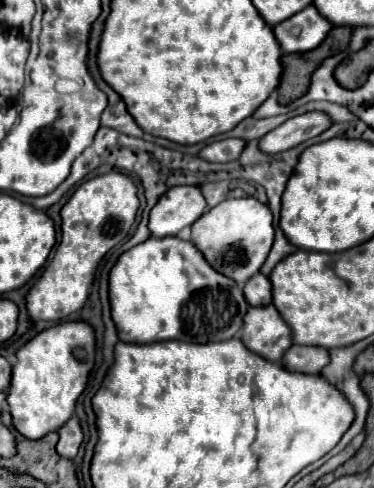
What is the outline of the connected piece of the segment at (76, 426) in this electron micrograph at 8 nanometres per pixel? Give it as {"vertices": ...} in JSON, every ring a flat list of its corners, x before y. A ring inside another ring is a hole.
{"vertices":[[72,417,68,419,68,423,64,423,64,427,58,429,58,445,56,445,56,451,58,455,66,457,66,459,74,459,76,453,78,453,78,447,84,439,82,435,82,429,80,429,80,423,78,423,78,417]]}

